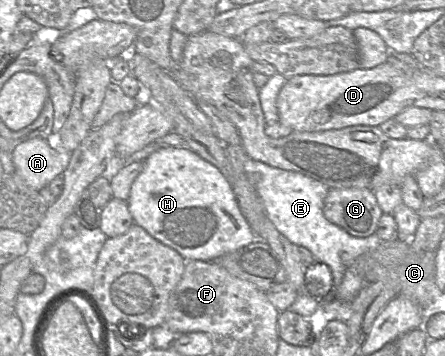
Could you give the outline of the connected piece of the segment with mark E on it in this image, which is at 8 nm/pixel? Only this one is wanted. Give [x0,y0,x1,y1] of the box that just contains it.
[247,159,383,292]

